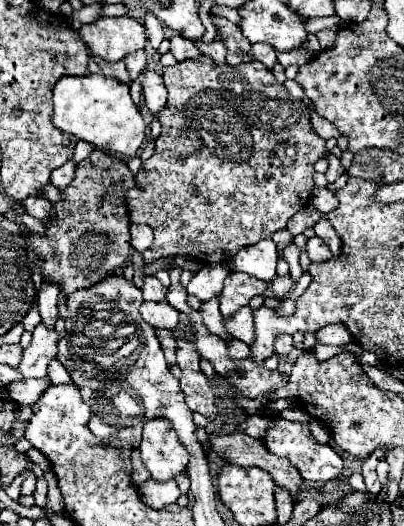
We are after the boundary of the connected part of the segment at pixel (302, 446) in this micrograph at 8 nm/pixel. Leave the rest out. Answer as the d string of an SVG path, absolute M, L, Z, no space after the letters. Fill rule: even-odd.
M278 419L276 425L268 431L266 439L264 439L266 447L276 453L276 455L284 455L286 459L292 461L292 465L302 471L302 477L304 479L312 479L312 481L330 481L330 479L336 479L338 473L342 471L342 457L330 447L330 445L322 445L318 443L310 429L308 429L308 423L294 423L294 421L286 421L286 419Z

